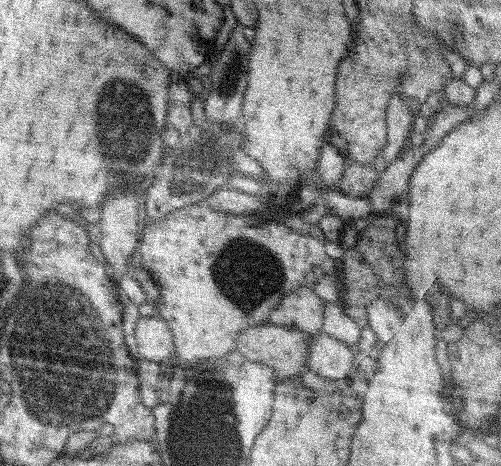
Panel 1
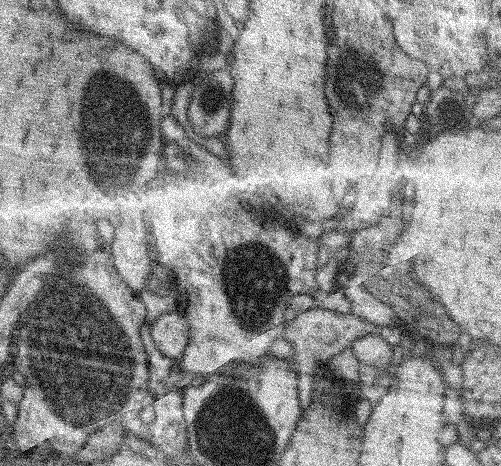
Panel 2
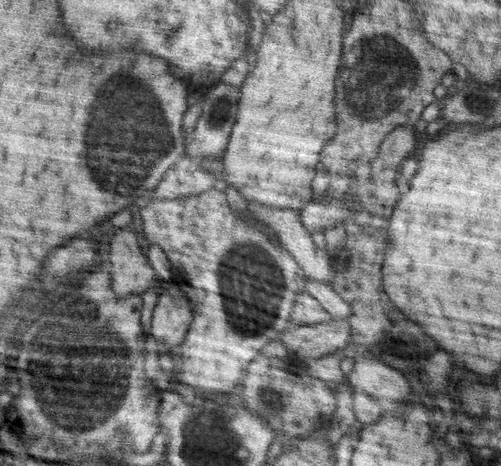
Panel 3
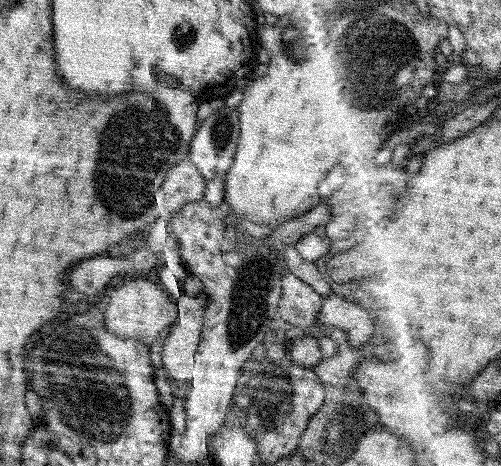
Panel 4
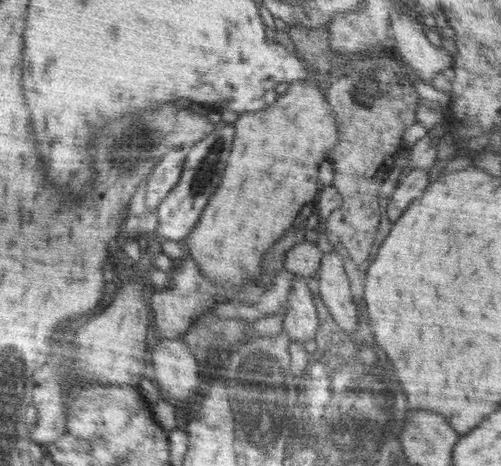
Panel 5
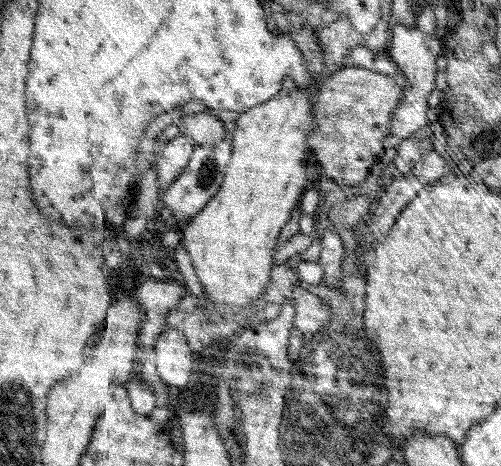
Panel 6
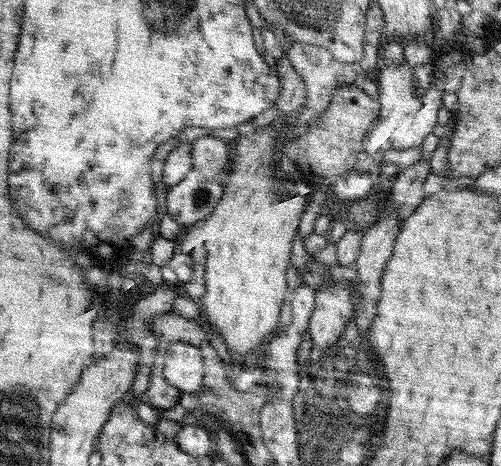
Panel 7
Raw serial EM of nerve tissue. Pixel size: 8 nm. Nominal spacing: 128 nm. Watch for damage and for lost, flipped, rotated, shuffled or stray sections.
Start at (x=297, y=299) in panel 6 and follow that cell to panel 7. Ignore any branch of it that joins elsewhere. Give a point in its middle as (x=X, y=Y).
(x=333, y=303)

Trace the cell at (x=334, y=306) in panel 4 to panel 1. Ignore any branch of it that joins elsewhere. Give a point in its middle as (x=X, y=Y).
(x=286, y=350)

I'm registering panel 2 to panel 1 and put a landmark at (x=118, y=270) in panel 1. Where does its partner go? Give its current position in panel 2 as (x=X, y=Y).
(x=134, y=263)

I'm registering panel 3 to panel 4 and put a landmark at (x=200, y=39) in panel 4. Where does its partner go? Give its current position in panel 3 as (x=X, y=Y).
(x=194, y=37)

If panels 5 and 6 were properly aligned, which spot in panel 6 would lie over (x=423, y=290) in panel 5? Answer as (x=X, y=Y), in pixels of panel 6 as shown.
(x=431, y=287)

